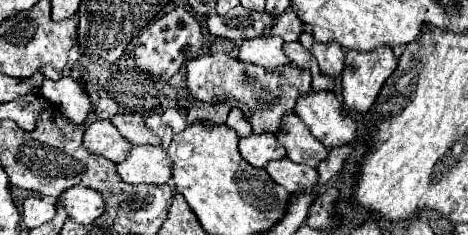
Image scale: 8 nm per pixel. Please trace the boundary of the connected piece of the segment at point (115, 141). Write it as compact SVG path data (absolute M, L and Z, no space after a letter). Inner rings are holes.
M95 121L85 129L83 135L83 145L95 153L95 155L103 155L105 159L113 161L113 163L121 163L127 153L131 151L131 143L119 135L119 131L115 129L115 125L111 121Z

